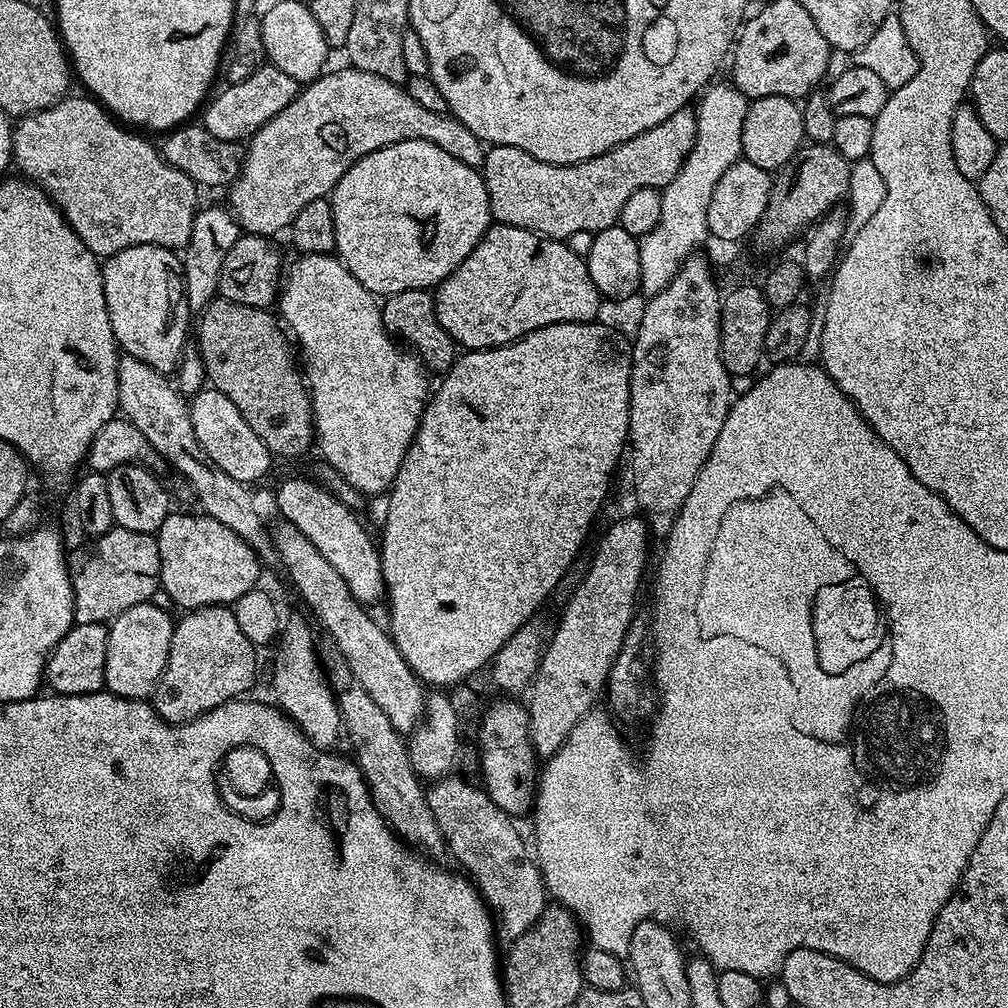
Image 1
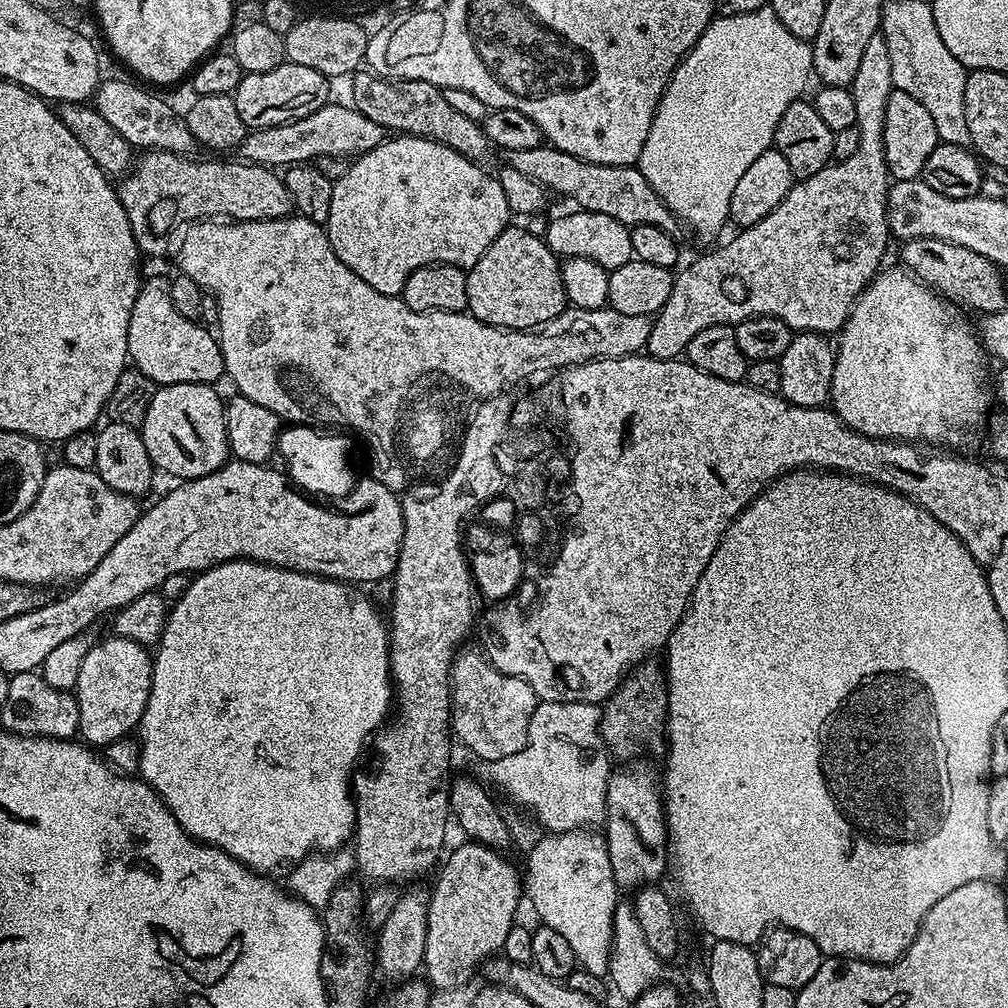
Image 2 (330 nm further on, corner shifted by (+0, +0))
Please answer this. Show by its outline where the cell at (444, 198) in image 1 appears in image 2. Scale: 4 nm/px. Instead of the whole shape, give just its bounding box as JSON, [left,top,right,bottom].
[326,134,510,296]

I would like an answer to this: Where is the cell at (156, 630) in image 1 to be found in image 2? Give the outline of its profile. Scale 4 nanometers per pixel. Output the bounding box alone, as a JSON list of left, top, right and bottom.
[74,634,153,746]

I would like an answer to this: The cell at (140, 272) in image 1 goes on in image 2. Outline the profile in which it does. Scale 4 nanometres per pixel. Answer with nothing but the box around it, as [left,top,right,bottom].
[128,276,224,385]

